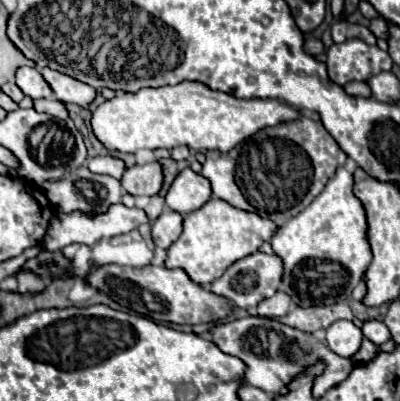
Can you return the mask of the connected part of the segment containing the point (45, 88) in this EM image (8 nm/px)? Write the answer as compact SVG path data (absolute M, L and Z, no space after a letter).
M30 66L18 68L16 84L26 96L32 96L34 100L36 98L50 98L50 100L54 98L52 88L48 86L48 82L42 78L40 70L36 70L36 68L30 68Z

